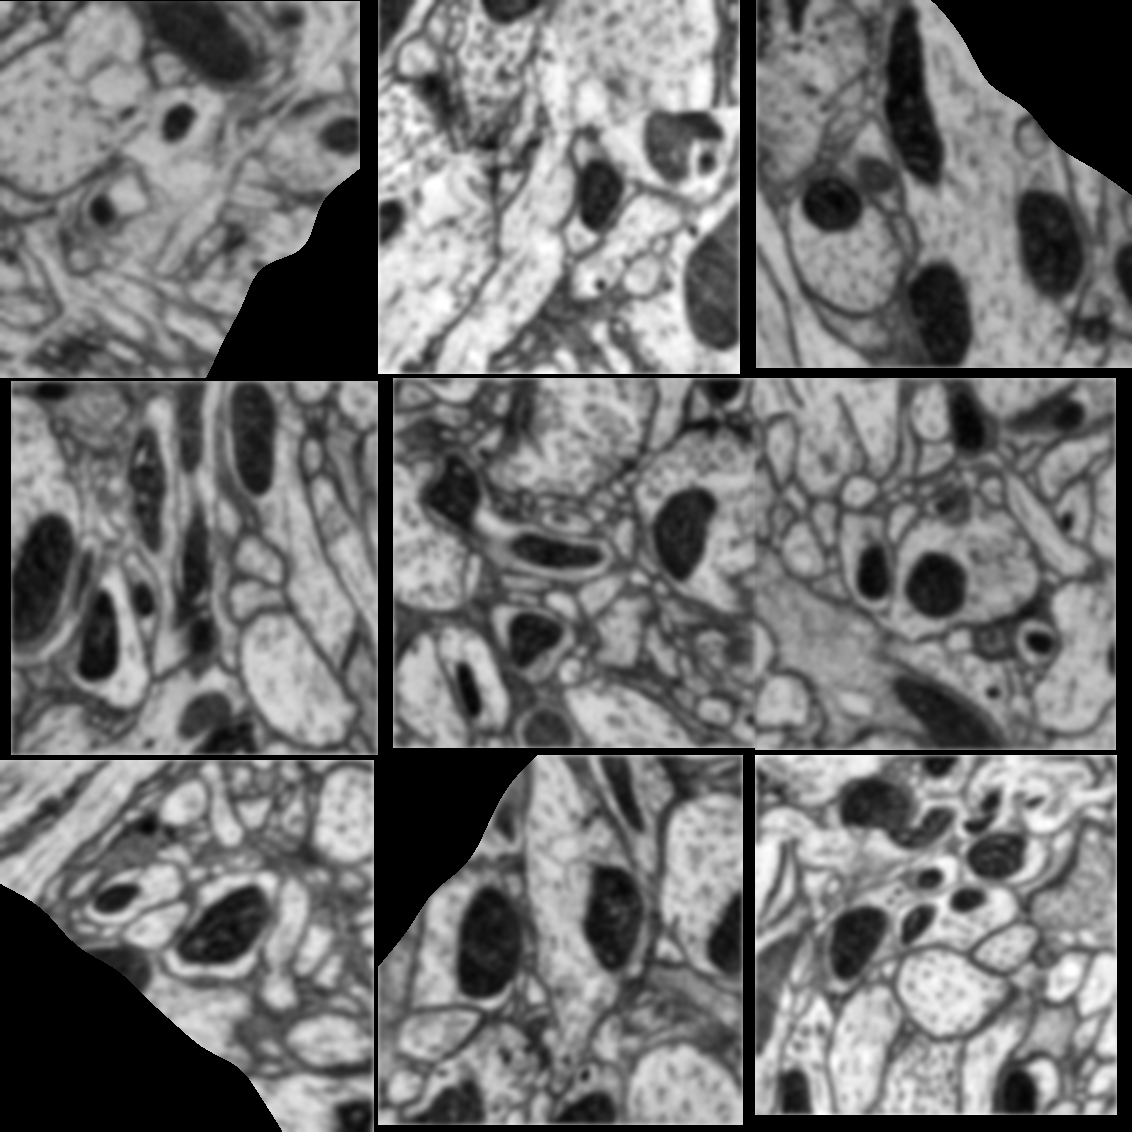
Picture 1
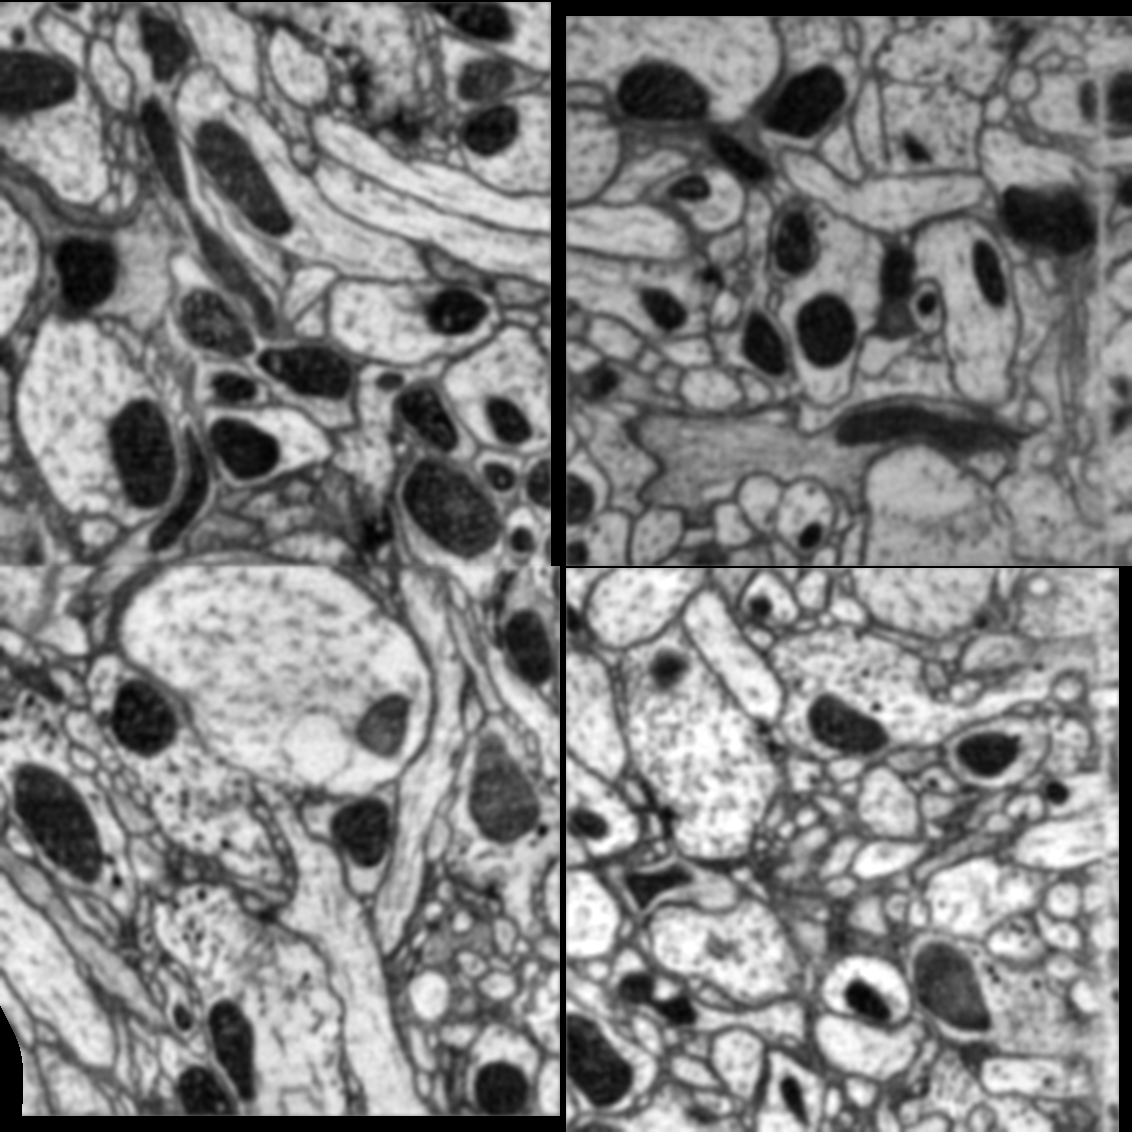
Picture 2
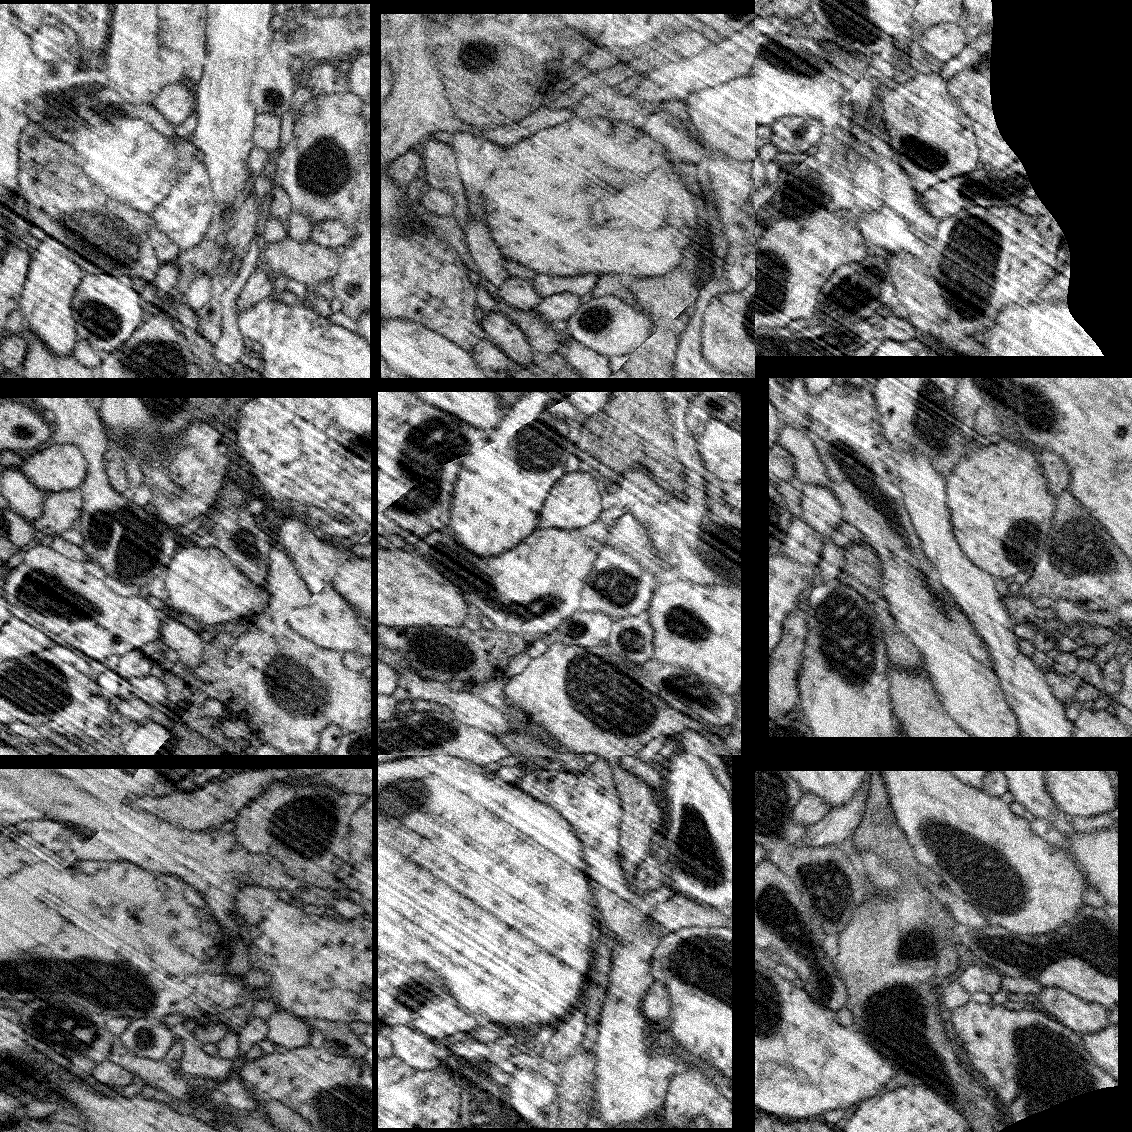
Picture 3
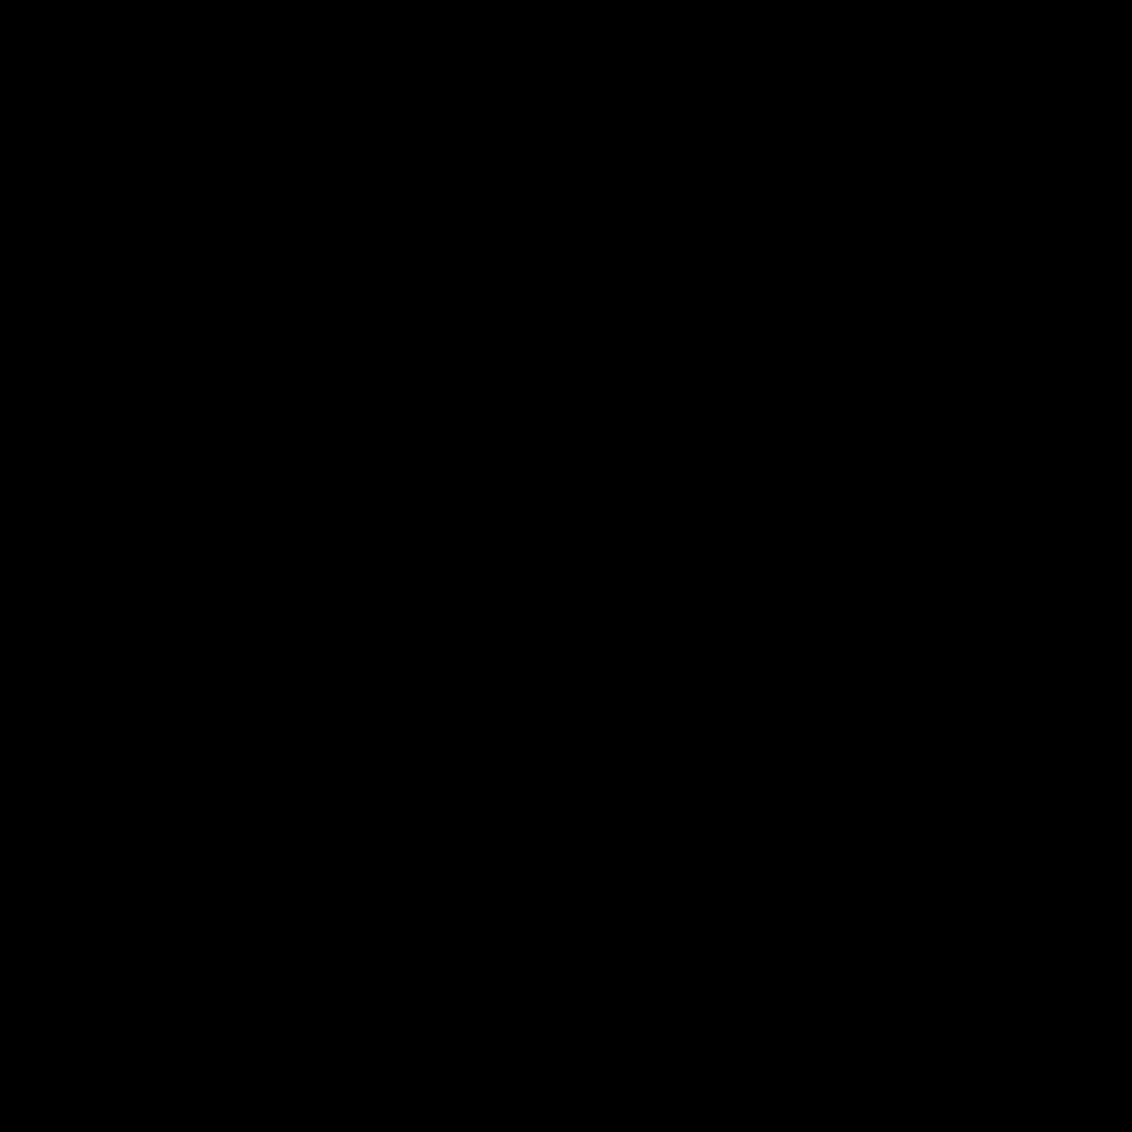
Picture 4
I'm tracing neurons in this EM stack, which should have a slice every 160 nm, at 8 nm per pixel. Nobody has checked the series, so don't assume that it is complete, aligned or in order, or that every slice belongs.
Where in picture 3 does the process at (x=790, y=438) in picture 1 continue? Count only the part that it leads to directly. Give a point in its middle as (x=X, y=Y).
(x=819, y=508)

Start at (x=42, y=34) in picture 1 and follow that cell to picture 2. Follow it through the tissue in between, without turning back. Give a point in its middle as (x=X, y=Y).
(x=852, y=542)

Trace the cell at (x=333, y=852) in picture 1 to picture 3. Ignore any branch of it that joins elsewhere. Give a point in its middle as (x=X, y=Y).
(x=204, y=582)

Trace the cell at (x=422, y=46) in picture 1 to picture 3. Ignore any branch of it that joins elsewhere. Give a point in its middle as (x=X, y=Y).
(x=285, y=1028)

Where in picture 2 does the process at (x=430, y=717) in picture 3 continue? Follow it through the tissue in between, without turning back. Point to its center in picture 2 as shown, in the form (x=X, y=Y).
(x=428, y=780)

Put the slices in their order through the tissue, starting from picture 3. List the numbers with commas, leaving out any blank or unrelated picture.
3, 2, 1

